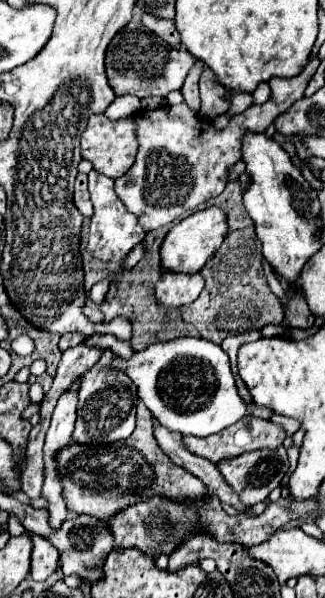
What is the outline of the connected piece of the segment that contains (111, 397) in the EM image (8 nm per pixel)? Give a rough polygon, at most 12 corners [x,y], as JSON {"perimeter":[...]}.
{"perimeter":[[104,349],[82,377],[74,441],[134,431],[138,393]]}

